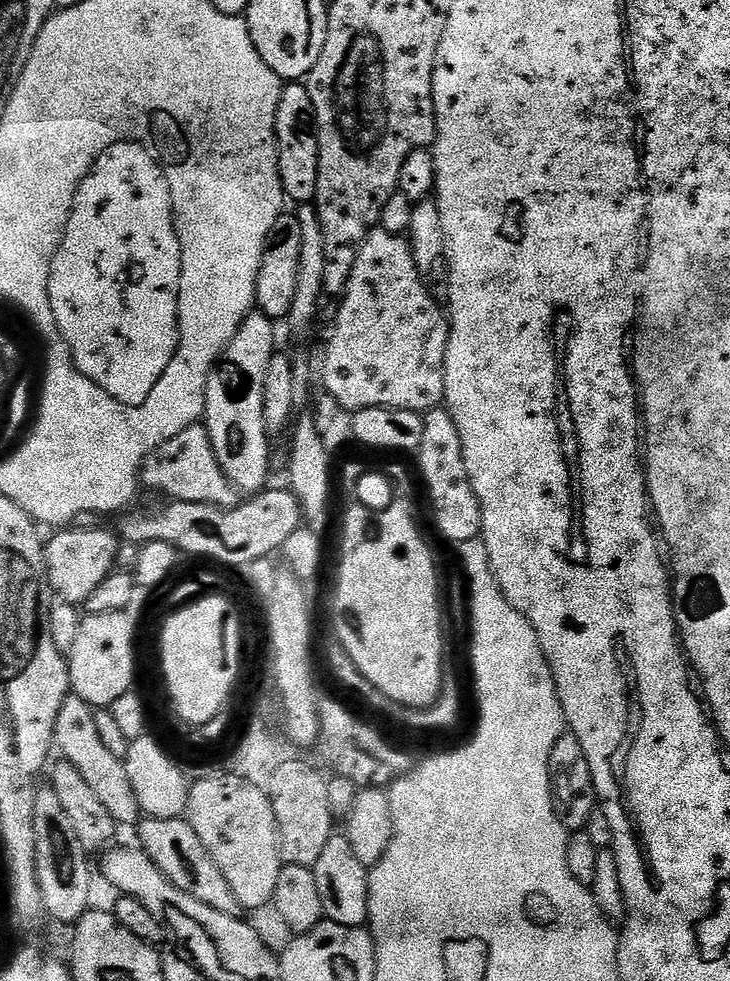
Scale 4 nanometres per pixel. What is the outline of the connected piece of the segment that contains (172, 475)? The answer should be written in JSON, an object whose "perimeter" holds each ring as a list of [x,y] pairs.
{"perimeter":[[[203,423],[182,430],[182,434],[174,434],[170,442],[151,452],[144,460],[142,484],[156,492],[164,491],[173,501],[234,508],[242,500],[242,492],[230,482],[230,478],[226,478],[212,449],[207,427]]]}

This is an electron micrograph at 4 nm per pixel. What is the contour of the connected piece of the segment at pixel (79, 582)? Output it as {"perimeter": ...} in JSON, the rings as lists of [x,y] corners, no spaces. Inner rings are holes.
{"perimeter":[[[75,528],[57,531],[60,533],[52,541],[47,541],[44,561],[48,567],[48,581],[52,584],[53,593],[59,599],[69,600],[71,604],[80,606],[117,567],[118,536],[115,531],[103,532],[100,528]]]}

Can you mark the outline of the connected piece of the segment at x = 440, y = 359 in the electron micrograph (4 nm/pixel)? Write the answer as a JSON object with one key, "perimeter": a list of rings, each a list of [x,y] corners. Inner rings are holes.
{"perimeter":[[[379,226],[362,242],[350,282],[339,297],[340,309],[324,352],[324,389],[345,410],[405,408],[421,414],[444,399],[444,359],[448,349],[448,318],[431,296],[414,266],[412,246],[403,235]]]}

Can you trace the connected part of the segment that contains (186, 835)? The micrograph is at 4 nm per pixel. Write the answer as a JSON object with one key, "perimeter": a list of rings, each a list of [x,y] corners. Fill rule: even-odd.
{"perimeter":[[[153,816],[141,819],[138,825],[140,831],[139,847],[166,874],[178,890],[186,890],[198,902],[206,902],[206,906],[214,906],[214,910],[222,910],[222,914],[240,916],[242,909],[238,898],[234,898],[234,890],[230,890],[230,882],[218,870],[218,862],[210,858],[210,854],[202,846],[202,838],[194,831],[194,826],[187,819],[181,818],[154,818]]]}

